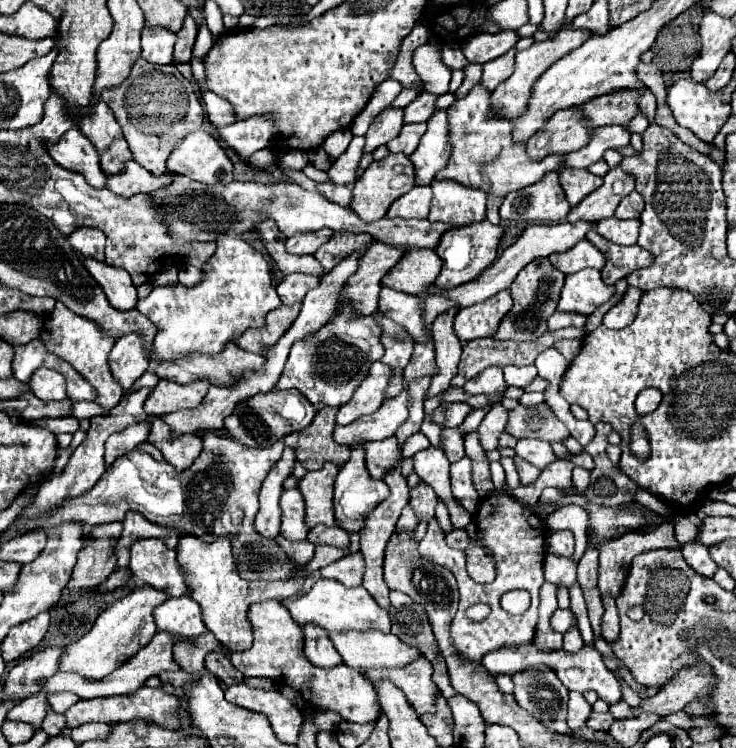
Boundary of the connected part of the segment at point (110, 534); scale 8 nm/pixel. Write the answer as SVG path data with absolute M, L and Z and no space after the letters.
M120 522L94 526L90 530L90 538L84 540L84 548L78 554L68 590L90 590L108 580L108 576L116 570L114 548L118 544L120 532Z

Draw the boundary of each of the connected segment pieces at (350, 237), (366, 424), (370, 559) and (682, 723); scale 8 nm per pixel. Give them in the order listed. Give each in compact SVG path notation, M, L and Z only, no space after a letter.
M338 232L334 234L322 248L316 250L316 260L322 264L324 272L330 272L338 260L344 260L344 256L350 256L354 248L362 248L362 244L374 242L368 234L350 234L350 232Z
M404 390L398 398L384 400L378 412L362 416L348 426L334 428L334 440L338 444L358 444L358 440L384 440L394 436L396 428L408 418L408 392Z
M398 460L398 468L394 468L394 472L388 472L386 478L382 478L382 480L386 480L386 484L390 488L390 496L382 504L378 504L378 508L374 508L374 512L366 518L366 528L360 532L360 552L364 554L364 560L366 560L366 574L364 574L362 586L368 588L368 592L378 602L378 606L388 608L390 600L388 600L388 588L386 588L386 582L382 576L382 562L384 562L386 542L392 536L392 532L396 530L396 522L400 518L402 508L408 504L408 484L406 484L406 478L402 476L402 460Z
M674 712L674 714L666 716L664 720L666 720L666 722L670 722L672 726L676 726L676 728L682 728L682 730L686 730L686 732L690 732L690 730L694 728L694 722L690 720L690 716L688 716L686 712Z

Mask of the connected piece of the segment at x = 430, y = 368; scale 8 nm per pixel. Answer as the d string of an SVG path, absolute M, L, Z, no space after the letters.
M414 344L414 356L404 368L404 380L410 382L422 376L434 376L436 370L438 368L434 362L434 344Z

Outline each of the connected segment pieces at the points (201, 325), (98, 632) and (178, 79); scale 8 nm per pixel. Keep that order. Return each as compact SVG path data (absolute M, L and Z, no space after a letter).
M220 236L216 244L218 248L202 266L204 276L196 286L156 286L136 306L158 326L158 334L154 338L154 354L162 360L172 360L178 354L190 352L218 354L224 350L226 342L236 340L244 330L262 328L264 316L280 306L280 298L272 286L268 262L258 250L236 236Z
M144 586L144 588L130 592L122 600L114 602L108 610L104 610L96 618L92 630L86 636L82 636L78 642L66 646L66 656L62 656L58 670L76 672L84 680L102 680L106 674L114 672L114 668L118 668L120 664L130 660L140 648L144 648L152 640L152 636L158 630L152 610L158 604L162 604L166 598L168 598L166 592Z
M138 58L132 64L130 76L118 88L102 92L102 100L114 112L134 160L152 174L170 174L166 168L170 152L176 148L178 140L200 130L204 122L204 108L198 100L194 82L186 80L174 64L148 64L144 58Z

